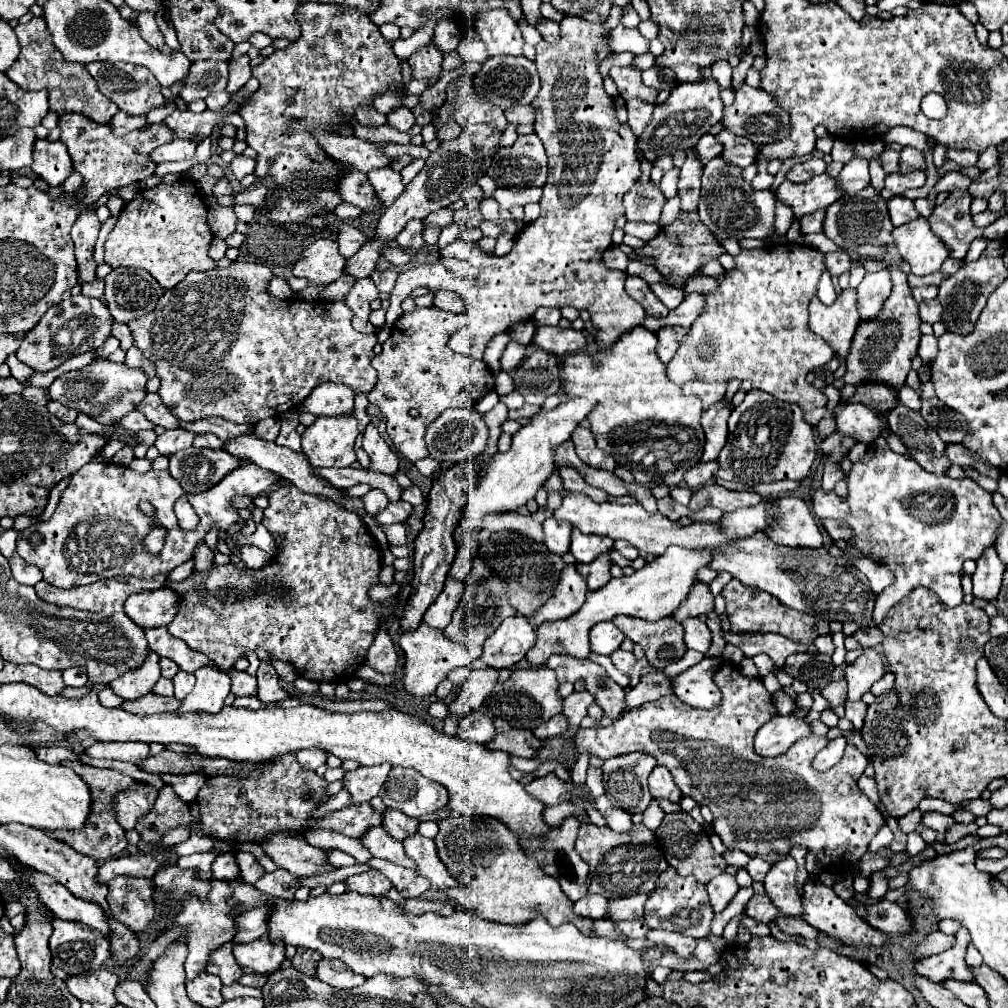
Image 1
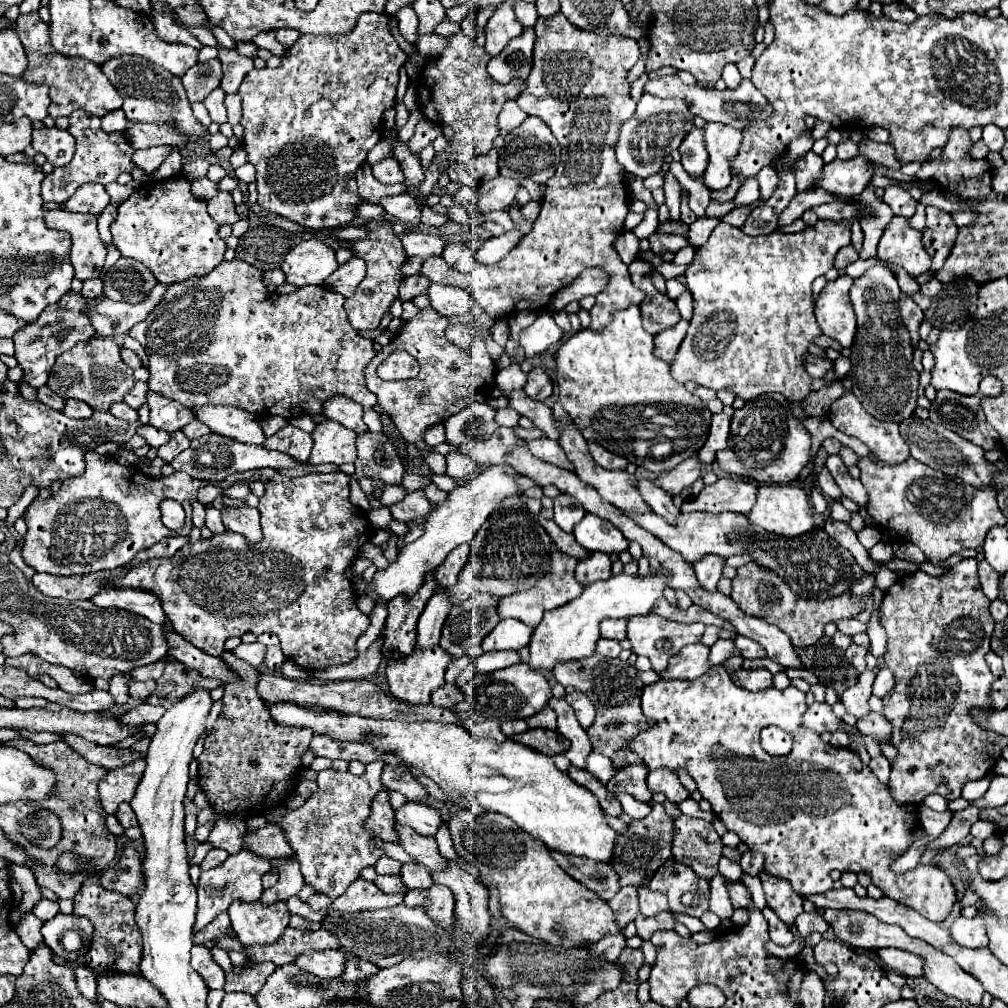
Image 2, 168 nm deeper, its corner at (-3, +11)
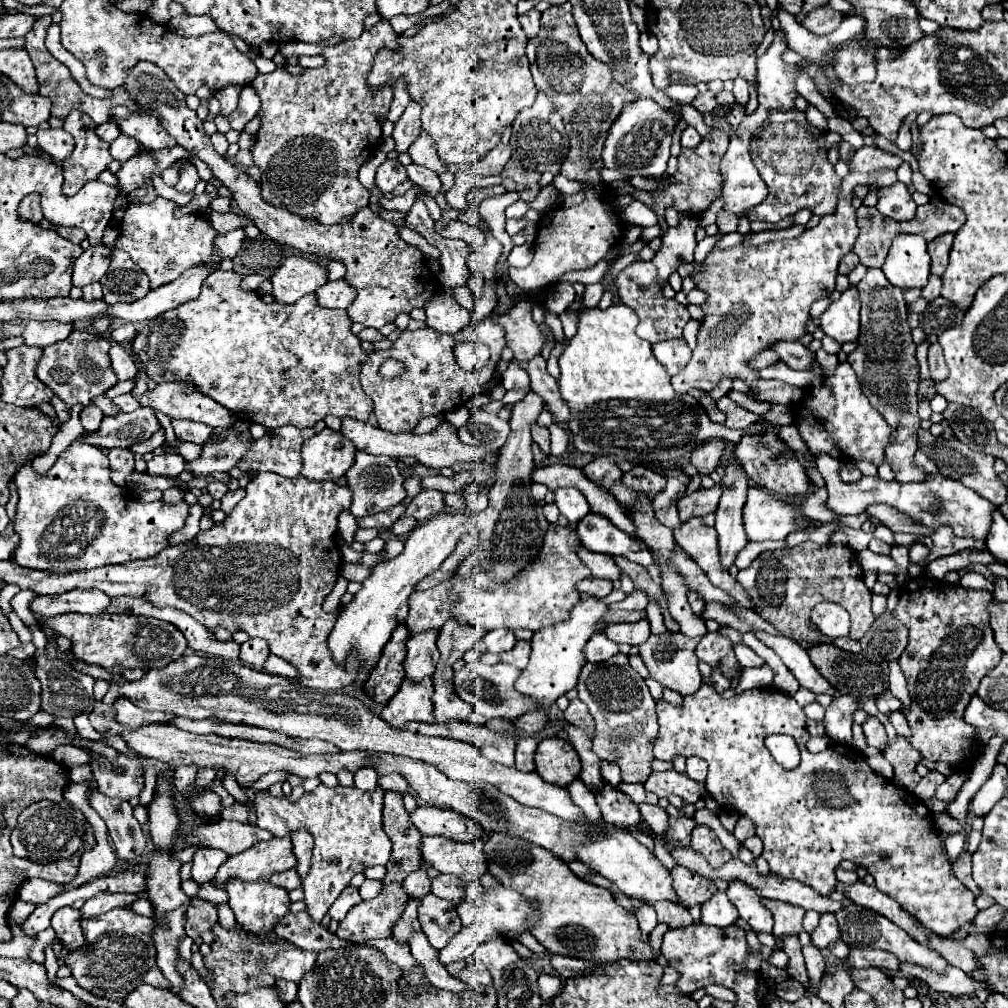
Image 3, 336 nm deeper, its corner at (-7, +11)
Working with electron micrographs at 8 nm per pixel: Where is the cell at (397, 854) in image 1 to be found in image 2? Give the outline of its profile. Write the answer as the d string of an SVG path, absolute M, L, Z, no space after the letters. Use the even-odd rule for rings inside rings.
M398 825L398 843L406 849L408 855L416 857L420 865L424 865L430 871L440 871L446 867L446 859L438 851L438 843L432 837L422 837L414 833L414 829L406 829Z

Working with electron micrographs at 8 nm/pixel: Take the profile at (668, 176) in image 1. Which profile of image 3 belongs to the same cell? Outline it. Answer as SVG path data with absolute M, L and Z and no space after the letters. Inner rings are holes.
M680 213L680 221L676 227L668 227L668 231L662 235L662 249L654 255L652 261L636 261L632 265L628 265L620 275L618 275L618 285L616 285L616 293L620 297L624 297L624 301L638 313L640 323L636 327L638 337L650 341L650 343L658 343L670 337L680 337L682 335L682 327L686 325L686 321L690 319L690 313L686 311L684 305L676 303L676 301L668 301L662 297L662 283L668 281L670 273L674 273L678 269L678 265L682 263L690 263L694 259L694 250L697 245L695 231L698 225L696 217L686 217Z

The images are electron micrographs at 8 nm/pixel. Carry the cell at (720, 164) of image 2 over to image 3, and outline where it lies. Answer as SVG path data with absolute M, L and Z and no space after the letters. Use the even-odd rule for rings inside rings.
M682 105L682 117L688 121L688 125L692 125L702 137L706 137L706 135L710 135L712 131L714 131L714 127L710 127L710 125L706 125L704 123L704 117L692 107L692 105Z

